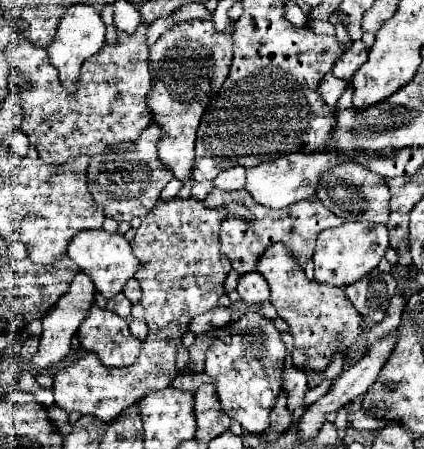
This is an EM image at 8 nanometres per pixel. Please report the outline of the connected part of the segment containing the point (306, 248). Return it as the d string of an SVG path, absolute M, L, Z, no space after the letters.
M213 188L207 198L203 200L203 206L207 208L217 208L223 206L225 202L243 202L253 214L255 220L249 222L247 226L241 226L241 220L237 218L227 218L221 224L221 250L223 256L227 256L231 260L231 266L239 272L239 274L247 274L247 272L255 272L257 270L257 262L263 256L263 250L267 250L267 246L275 244L275 242L283 242L289 250L289 254L299 262L301 268L305 268L305 262L311 260L313 248L315 248L315 240L317 236L331 226L339 226L344 222L341 218L337 218L331 210L327 210L319 200L307 200L307 202L295 202L295 206L287 206L283 210L271 210L271 208L263 208L259 204L253 202L251 194L247 194L245 190L235 190L235 192L225 192L219 188Z

